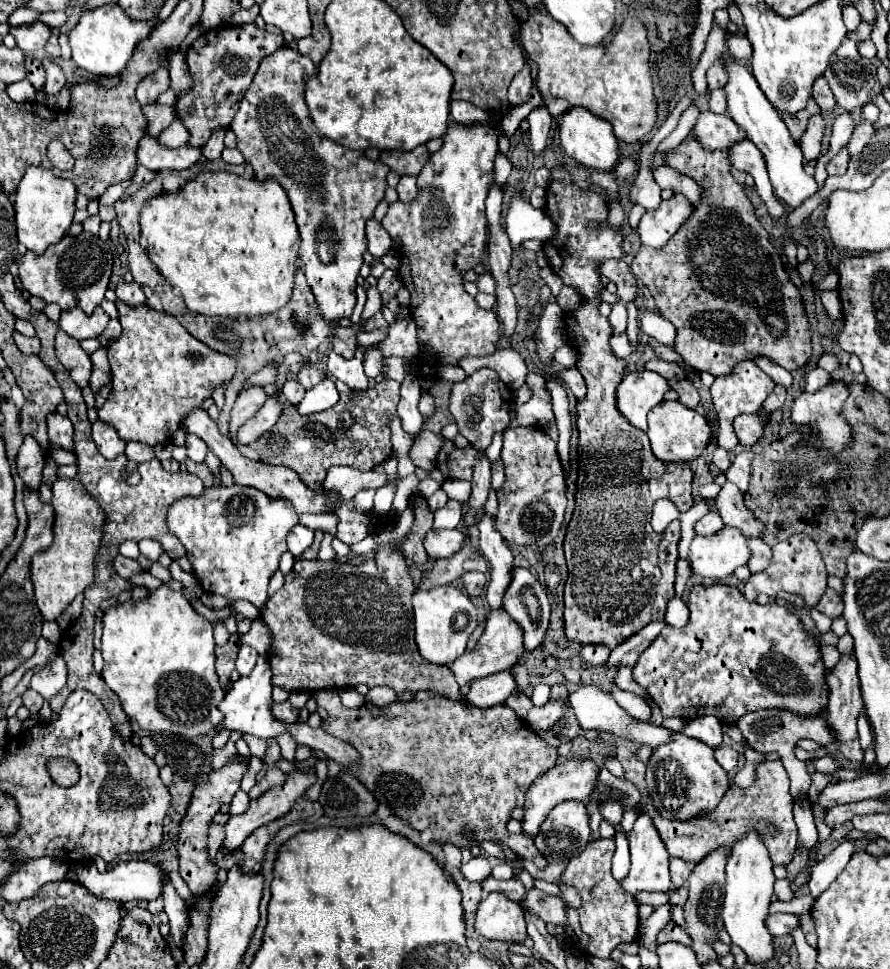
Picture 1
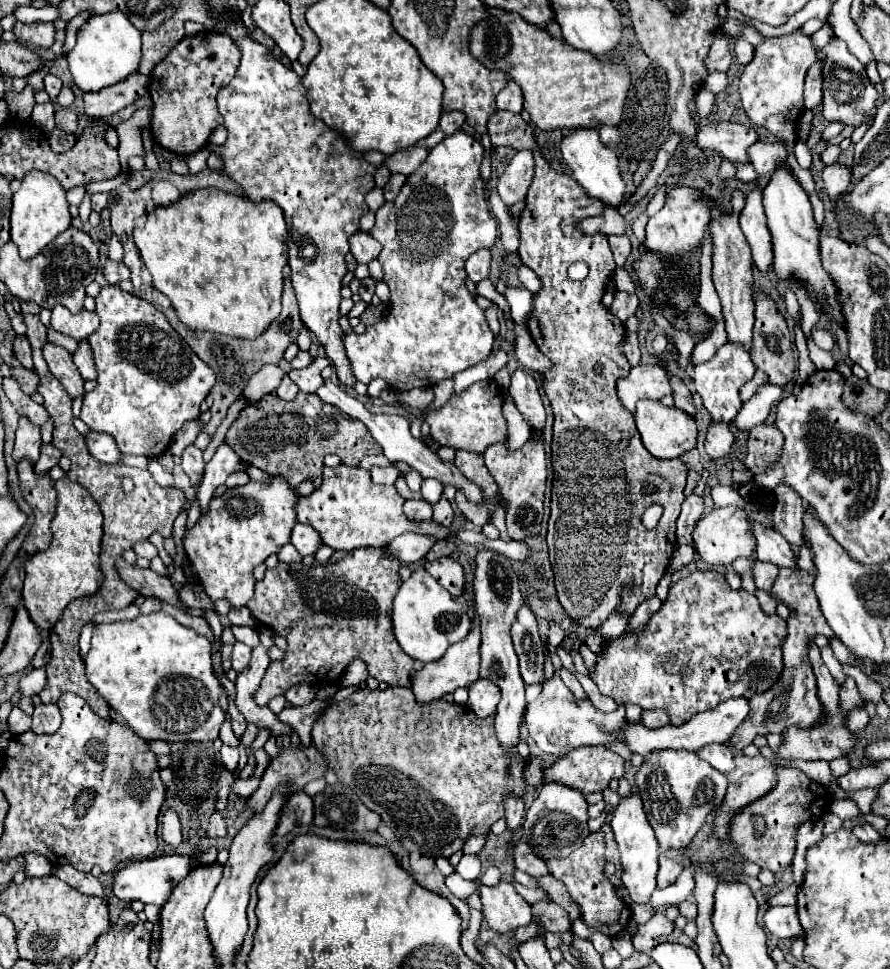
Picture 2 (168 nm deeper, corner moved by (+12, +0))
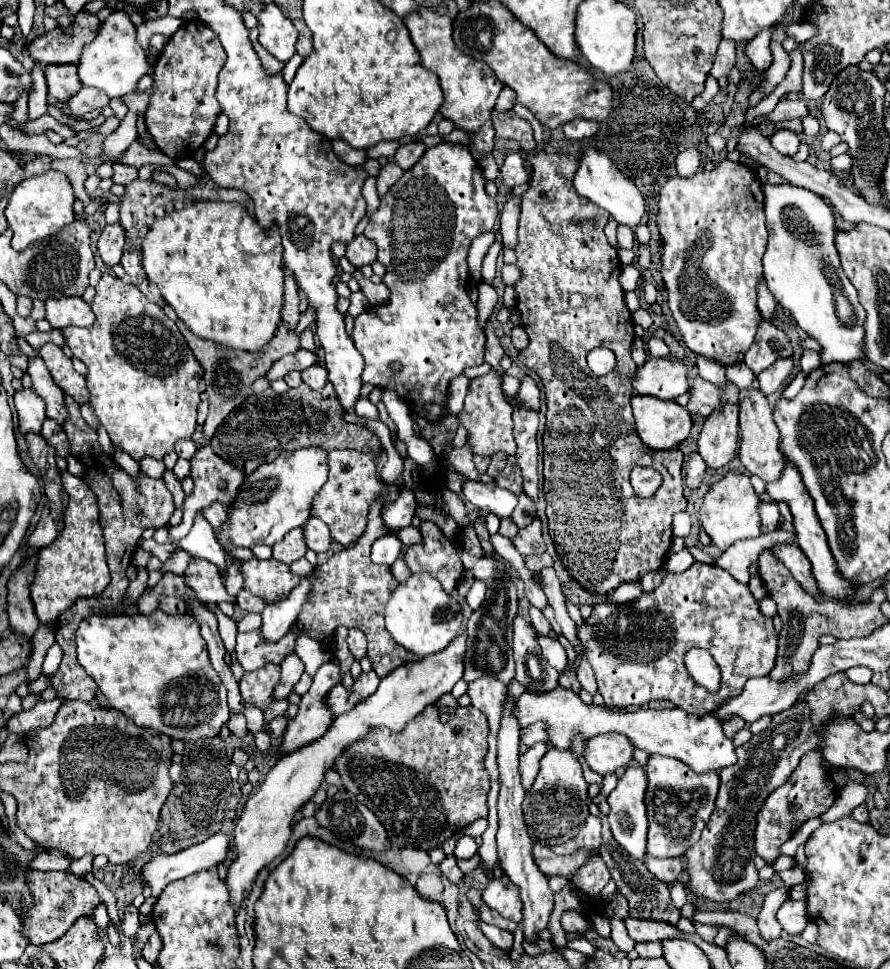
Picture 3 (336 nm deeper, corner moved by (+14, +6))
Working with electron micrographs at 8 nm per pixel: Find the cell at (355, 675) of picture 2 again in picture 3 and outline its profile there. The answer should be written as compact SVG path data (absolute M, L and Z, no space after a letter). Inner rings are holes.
M350 629L350 633L348 633L348 647L350 647L354 659L360 661L366 655L366 637L364 637L364 633L358 631L358 629Z

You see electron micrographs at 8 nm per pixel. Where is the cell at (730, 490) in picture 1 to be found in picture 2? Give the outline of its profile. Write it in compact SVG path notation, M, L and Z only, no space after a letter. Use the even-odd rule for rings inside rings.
M750 519L752 523L752 535L756 539L756 559L760 561L770 561L778 567L796 567L794 563L794 555L790 551L788 541L776 533L772 527L766 527L754 519Z

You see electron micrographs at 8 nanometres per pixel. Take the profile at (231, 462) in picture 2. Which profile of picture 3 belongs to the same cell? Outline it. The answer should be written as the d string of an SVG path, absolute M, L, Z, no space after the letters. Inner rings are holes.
M198 515L194 519L194 525L192 525L190 533L178 545L182 549L186 549L192 557L206 559L206 561L214 563L220 573L226 571L226 553L220 547L220 543L216 541L210 523L202 515Z

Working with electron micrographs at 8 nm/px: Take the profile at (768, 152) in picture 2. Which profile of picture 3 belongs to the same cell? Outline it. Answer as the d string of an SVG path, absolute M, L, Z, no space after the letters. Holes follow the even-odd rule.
M788 129L776 131L776 133L772 135L770 143L772 143L772 147L774 147L778 153L782 153L782 155L786 155L786 157L792 157L792 155L800 149L800 137L798 137L794 131L788 131Z

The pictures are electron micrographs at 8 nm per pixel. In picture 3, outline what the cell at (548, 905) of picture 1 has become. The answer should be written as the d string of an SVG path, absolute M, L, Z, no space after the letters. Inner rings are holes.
M566 911L562 915L562 927L566 933L588 933L592 929L592 923L580 911Z

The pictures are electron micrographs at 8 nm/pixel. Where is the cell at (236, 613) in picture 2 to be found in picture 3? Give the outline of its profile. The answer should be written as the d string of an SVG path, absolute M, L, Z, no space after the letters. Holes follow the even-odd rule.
M242 589L242 591L238 593L236 601L238 601L236 605L238 605L244 613L260 613L260 611L266 607L266 601L264 601L264 599L252 595L252 593L246 591L246 589Z

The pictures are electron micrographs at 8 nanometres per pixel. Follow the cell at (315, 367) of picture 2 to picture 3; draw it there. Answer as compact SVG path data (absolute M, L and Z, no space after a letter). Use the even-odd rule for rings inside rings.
M314 365L314 367L308 367L306 371L302 371L302 379L310 389L320 391L326 385L328 375L326 375L326 369L322 365Z

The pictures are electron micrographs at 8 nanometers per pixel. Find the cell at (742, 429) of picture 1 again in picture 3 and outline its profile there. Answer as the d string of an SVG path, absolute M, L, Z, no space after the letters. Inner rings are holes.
M778 359L774 365L770 365L766 371L758 373L758 389L764 393L764 395L770 395L770 393L776 393L784 383L786 379L790 377L794 369L794 359Z

